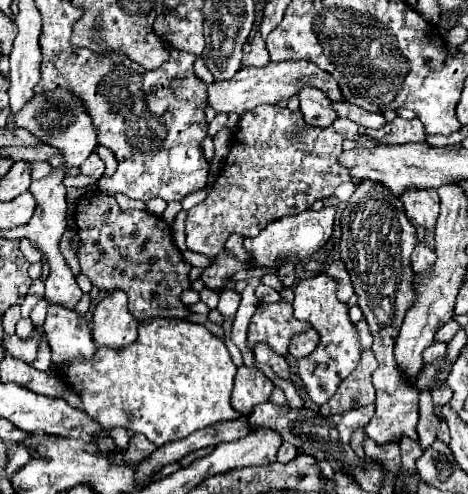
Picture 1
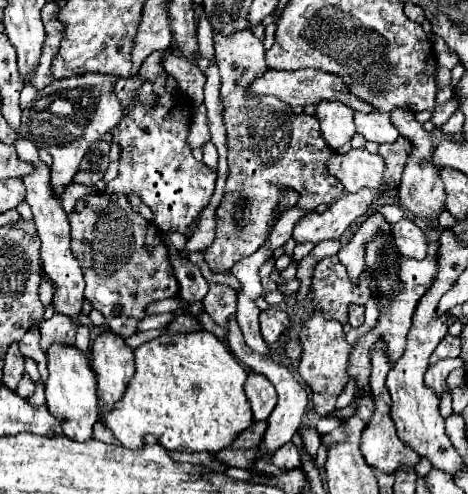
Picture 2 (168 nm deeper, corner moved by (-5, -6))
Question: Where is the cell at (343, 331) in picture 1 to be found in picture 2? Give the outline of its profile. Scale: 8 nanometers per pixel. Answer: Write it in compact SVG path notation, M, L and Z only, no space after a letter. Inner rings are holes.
M318 310L304 322L304 326L300 330L300 344L302 344L302 358L298 364L298 374L312 390L314 410L320 416L328 416L334 410L338 394L348 384L346 358L350 354L350 344L344 338L342 324L322 318L322 314L318 314Z

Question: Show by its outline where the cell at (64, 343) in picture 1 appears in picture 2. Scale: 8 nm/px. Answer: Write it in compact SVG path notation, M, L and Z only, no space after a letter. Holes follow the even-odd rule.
M52 346L48 354L50 378L46 384L46 406L54 418L62 420L62 434L86 442L92 438L92 428L98 422L98 396L94 390L94 370L88 366L88 356L76 346Z

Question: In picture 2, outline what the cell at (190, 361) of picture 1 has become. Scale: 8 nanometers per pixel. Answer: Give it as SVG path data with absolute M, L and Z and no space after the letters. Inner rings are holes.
M204 330L190 334L164 334L136 348L134 354L136 374L130 380L122 402L118 402L118 406L104 416L104 426L112 430L124 448L138 450L144 446L144 436L154 434L166 450L218 454L220 450L228 448L240 432L254 424L252 410L244 394L248 374L214 334Z

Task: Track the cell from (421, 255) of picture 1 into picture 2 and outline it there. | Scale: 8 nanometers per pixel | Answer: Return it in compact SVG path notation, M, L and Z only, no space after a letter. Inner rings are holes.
M402 218L396 224L392 224L392 234L396 240L396 248L402 256L416 260L426 258L426 250L428 250L426 234L410 218Z

